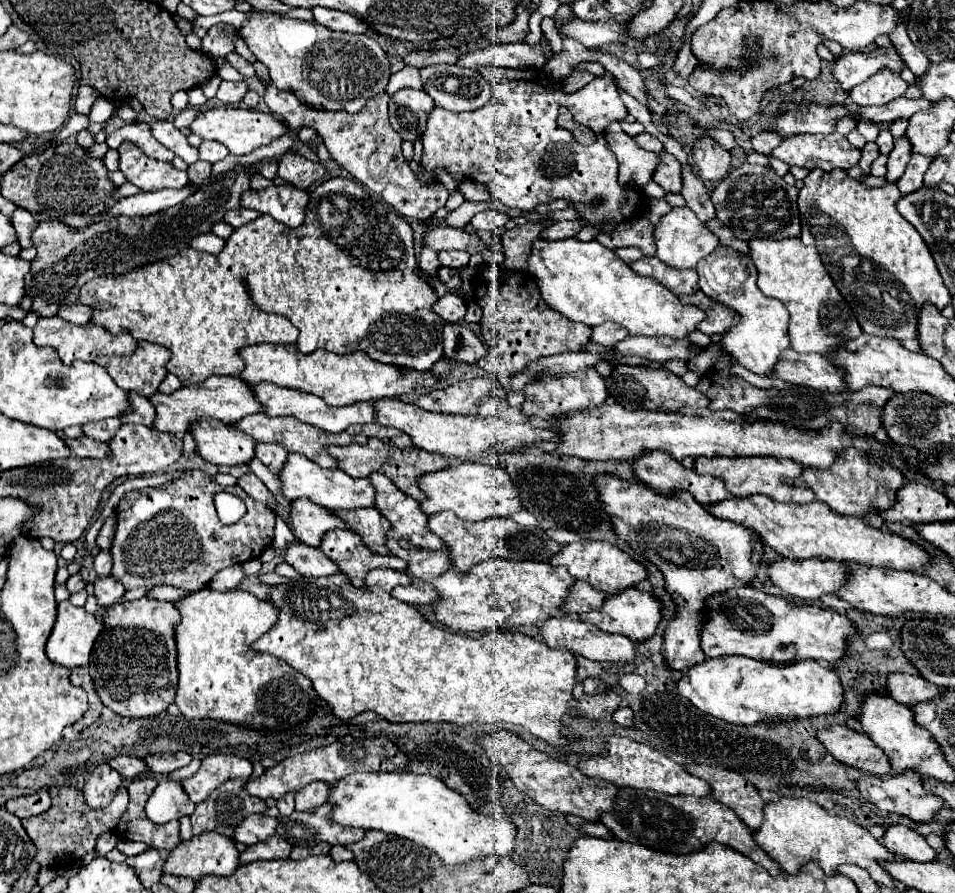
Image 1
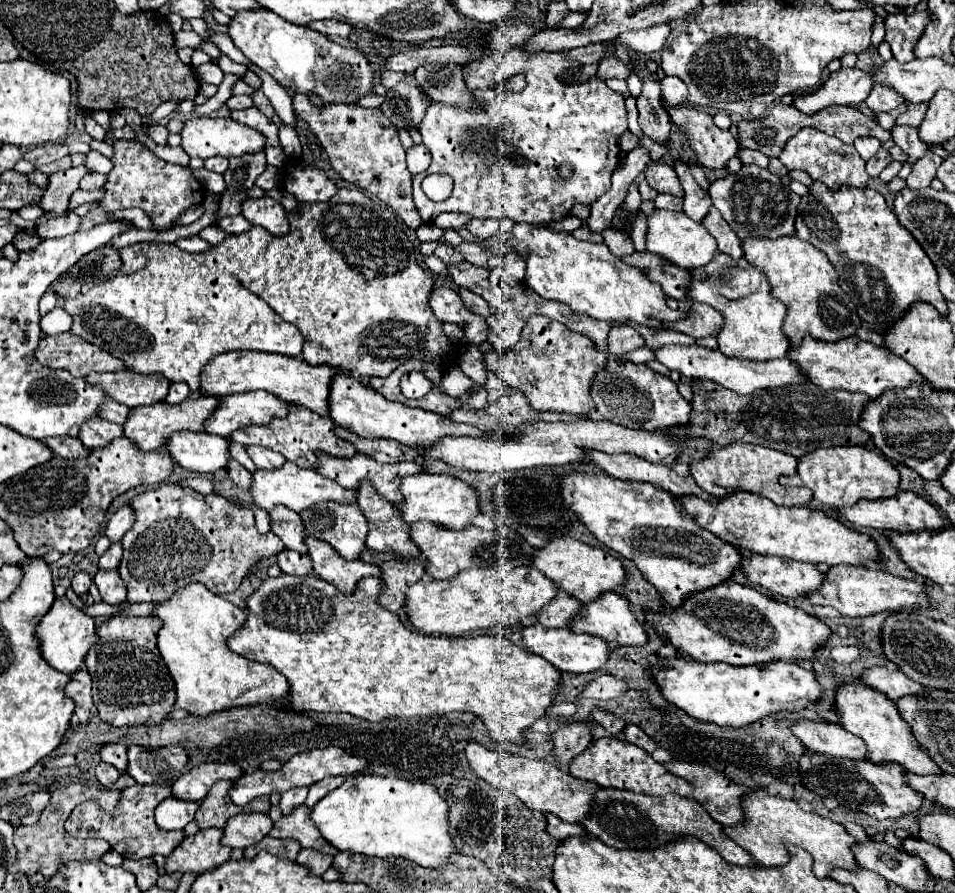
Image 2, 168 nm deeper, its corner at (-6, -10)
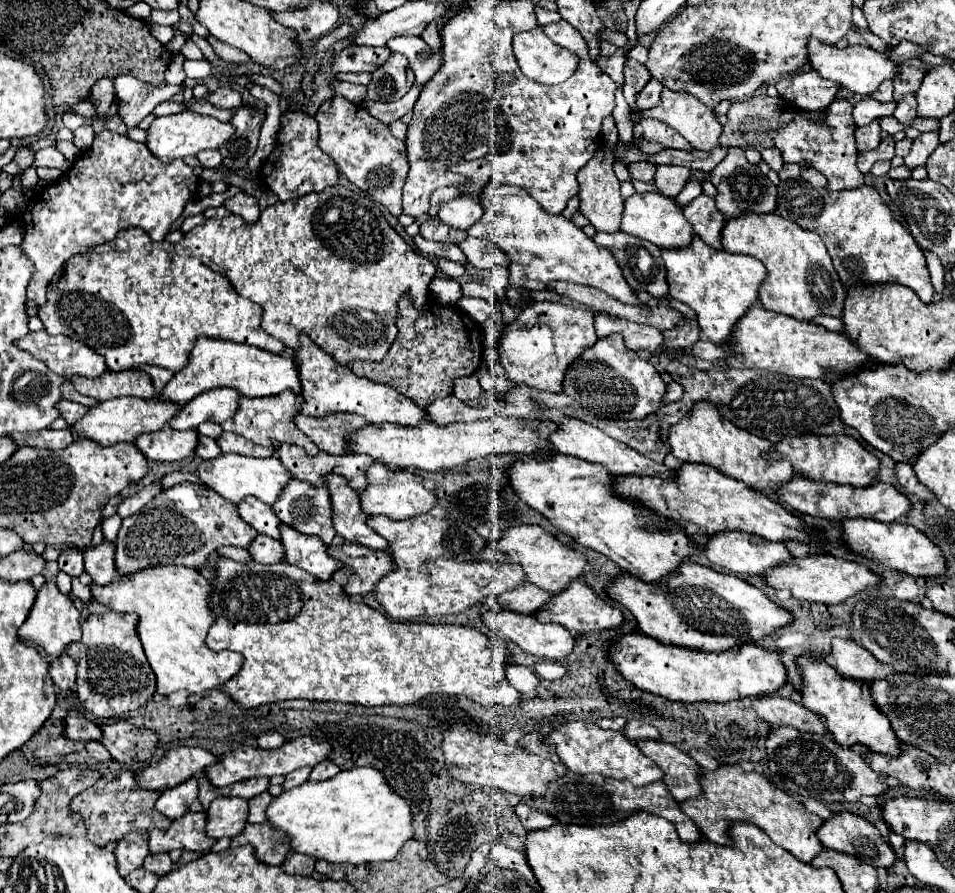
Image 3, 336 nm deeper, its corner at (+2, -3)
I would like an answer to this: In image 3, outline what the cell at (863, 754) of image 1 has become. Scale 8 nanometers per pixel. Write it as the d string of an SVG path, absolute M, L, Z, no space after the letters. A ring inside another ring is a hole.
M780 696L752 698L752 708L770 726L792 726L804 732L816 732L816 734L824 732L826 734L824 724L816 718L816 714L812 714L808 708L788 698L780 698Z

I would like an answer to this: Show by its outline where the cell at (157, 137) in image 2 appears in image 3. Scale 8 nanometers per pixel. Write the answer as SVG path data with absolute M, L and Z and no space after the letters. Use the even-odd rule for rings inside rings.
M116 76L114 90L118 96L118 116L128 128L136 128L160 102L170 100L184 84L148 86L134 76Z

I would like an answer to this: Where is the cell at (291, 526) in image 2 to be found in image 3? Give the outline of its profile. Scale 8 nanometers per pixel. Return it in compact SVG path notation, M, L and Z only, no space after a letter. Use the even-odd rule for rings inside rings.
M248 496L236 504L236 510L238 510L238 516L246 524L250 524L258 534L266 534L266 536L276 538L276 540L280 538L280 532L278 532L280 520L276 518L274 510L268 504L260 502L258 498Z

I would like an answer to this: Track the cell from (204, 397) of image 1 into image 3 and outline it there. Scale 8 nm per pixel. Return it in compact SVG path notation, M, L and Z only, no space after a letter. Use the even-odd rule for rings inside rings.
M114 398L98 402L88 410L84 418L80 418L70 430L82 438L94 440L100 446L112 446L118 442L134 442L144 432L154 432L166 426L166 422L180 410L180 404L172 402L154 402L140 398Z

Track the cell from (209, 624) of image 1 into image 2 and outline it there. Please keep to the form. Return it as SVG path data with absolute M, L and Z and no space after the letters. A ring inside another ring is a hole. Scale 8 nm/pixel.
M194 583L190 587L180 589L176 597L158 603L154 615L164 621L164 627L158 631L158 647L176 683L176 705L174 705L176 709L184 709L188 715L194 717L208 717L212 713L226 711L232 707L242 707L242 705L262 705L266 701L284 703L286 697L290 695L288 681L272 665L248 661L238 653L234 653L232 649L228 649L228 639L246 623L246 611L240 609L238 605L226 601L220 595L210 593L204 585Z

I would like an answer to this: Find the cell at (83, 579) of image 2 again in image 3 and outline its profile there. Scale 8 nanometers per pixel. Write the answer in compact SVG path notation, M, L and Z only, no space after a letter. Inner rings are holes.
M68 548L64 550L60 556L58 556L58 566L62 572L70 574L72 578L74 576L80 576L84 572L84 558L82 558L82 552L76 550L76 548Z

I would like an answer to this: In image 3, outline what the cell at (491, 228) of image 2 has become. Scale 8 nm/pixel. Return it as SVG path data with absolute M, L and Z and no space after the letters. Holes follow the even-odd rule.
M458 196L454 200L442 202L438 210L438 218L442 222L448 222L450 226L456 226L460 230L468 230L472 224L476 224L476 220L482 218L482 214L484 208L470 196Z

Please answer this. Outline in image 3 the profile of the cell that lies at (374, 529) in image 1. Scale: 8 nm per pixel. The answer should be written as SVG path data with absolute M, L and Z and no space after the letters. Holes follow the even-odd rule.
M290 480L272 504L272 510L280 522L296 528L302 534L314 534L324 544L332 542L336 536L332 530L328 490L324 486L314 488L300 480Z

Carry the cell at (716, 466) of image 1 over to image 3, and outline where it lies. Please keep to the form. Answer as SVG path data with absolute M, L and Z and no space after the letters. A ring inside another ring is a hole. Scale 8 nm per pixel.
M696 402L690 410L690 416L682 418L670 428L668 444L670 452L678 460L708 464L726 476L742 480L750 488L772 488L776 484L792 480L794 474L788 460L766 460L764 452L772 450L772 444L768 440L758 438L726 420L712 402Z

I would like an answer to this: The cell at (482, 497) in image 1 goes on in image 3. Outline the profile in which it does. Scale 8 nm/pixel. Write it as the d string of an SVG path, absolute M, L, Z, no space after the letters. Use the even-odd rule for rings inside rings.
M374 462L372 466L368 466L366 478L368 478L368 486L362 492L358 492L358 496L360 496L362 512L366 512L370 516L382 514L392 520L404 520L404 518L412 518L416 514L426 514L436 504L436 496L432 494L432 488L430 486L426 488L424 480L418 474L412 474L408 470L396 470L396 472L388 474L388 470L384 470L384 466Z

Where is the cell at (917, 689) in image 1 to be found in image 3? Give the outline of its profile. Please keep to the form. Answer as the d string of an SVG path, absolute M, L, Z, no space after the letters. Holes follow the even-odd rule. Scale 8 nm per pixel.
M832 638L832 650L824 656L824 660L848 678L876 680L892 674L892 668L888 664L878 662L868 650L864 650L854 640Z

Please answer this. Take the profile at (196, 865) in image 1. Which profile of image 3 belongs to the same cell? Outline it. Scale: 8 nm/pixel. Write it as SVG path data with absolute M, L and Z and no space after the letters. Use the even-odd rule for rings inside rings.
M186 812L182 818L174 820L166 830L152 828L148 830L150 852L158 854L158 852L170 852L174 848L208 852L216 840L204 834L204 826L206 826L206 812Z

